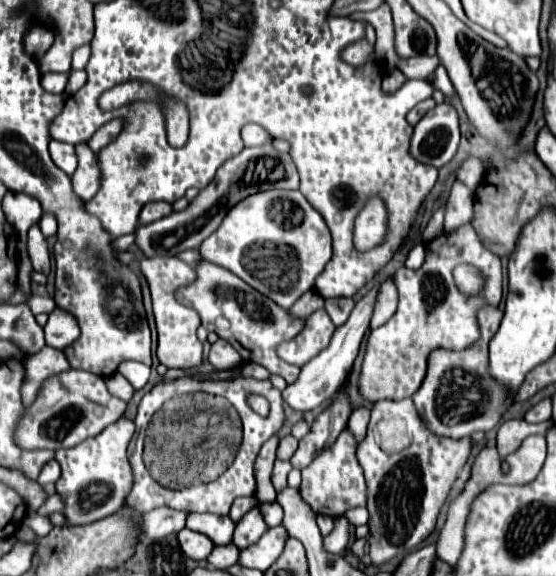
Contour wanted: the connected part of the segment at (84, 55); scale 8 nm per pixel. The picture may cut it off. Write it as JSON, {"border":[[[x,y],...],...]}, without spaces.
{"border":[[[83,45],[81,48],[77,48],[75,52],[73,52],[73,70],[83,70],[89,61],[91,55],[90,45]]]}

